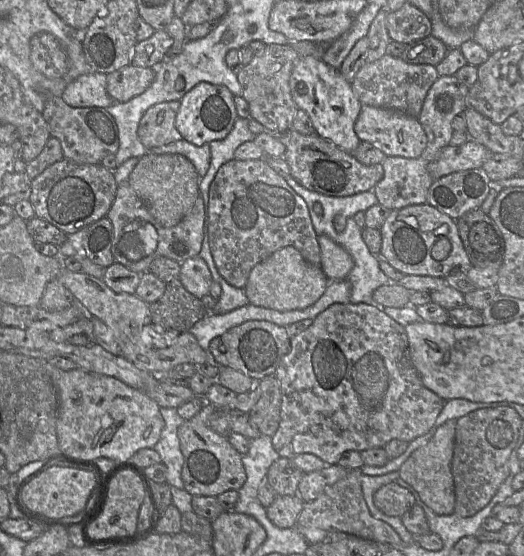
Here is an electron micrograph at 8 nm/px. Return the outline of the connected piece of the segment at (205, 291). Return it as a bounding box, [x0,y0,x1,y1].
[179,256,214,299]

